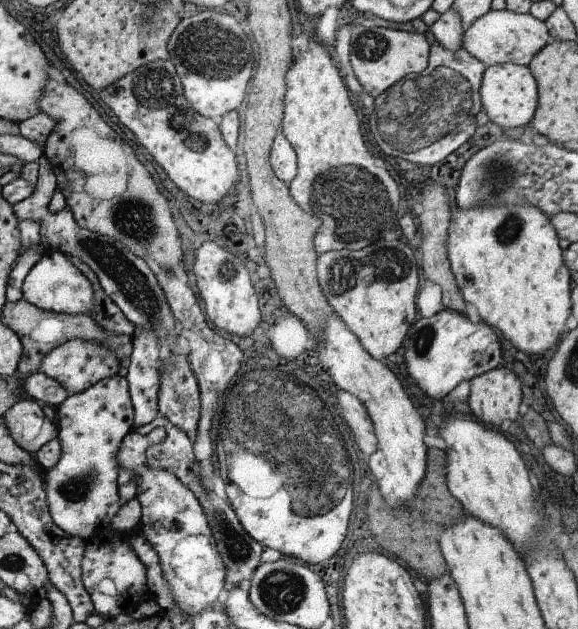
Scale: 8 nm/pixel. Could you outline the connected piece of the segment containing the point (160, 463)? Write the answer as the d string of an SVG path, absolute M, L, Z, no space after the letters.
M158 416L151 424L139 424L135 432L147 435L155 428L163 428L166 437L160 443L148 446L147 457L150 467L153 470L166 470L175 474L185 486L199 482L201 478L197 474L192 438L163 416Z

